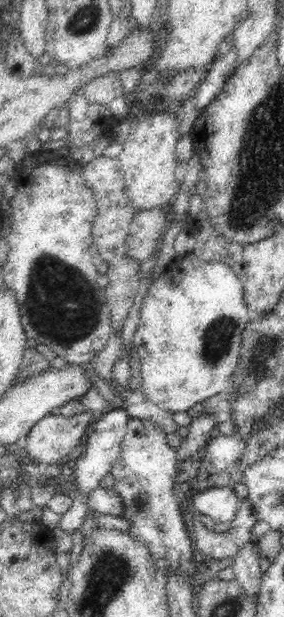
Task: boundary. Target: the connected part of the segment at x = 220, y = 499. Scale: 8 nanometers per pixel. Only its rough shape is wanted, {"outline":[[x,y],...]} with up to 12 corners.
{"outline":[[211,488],[193,498],[194,509],[215,525],[229,524],[240,499],[226,488]]}

